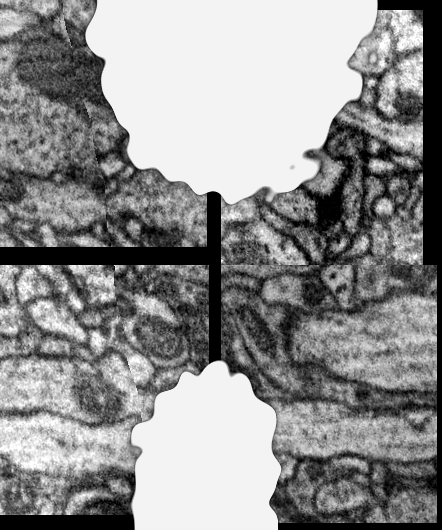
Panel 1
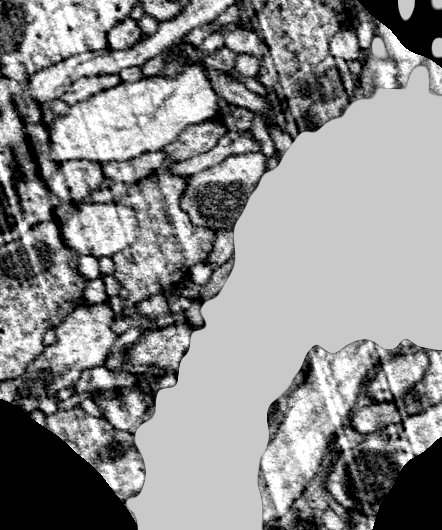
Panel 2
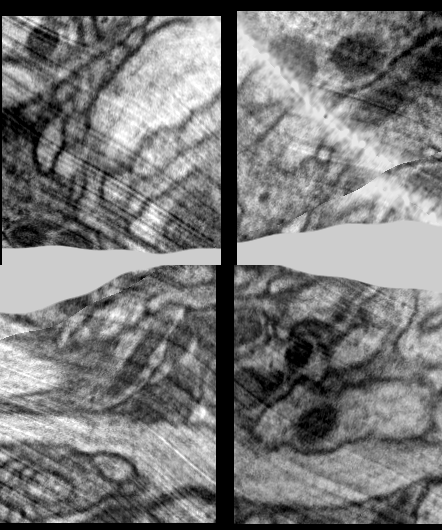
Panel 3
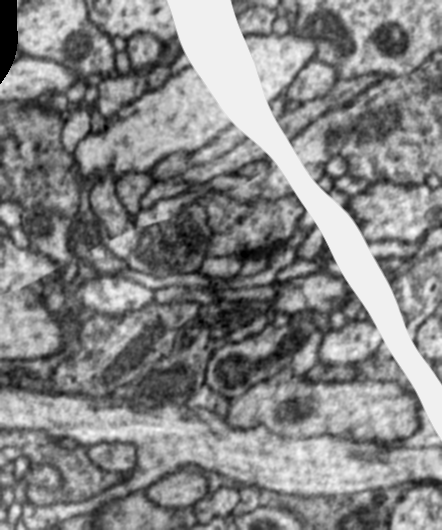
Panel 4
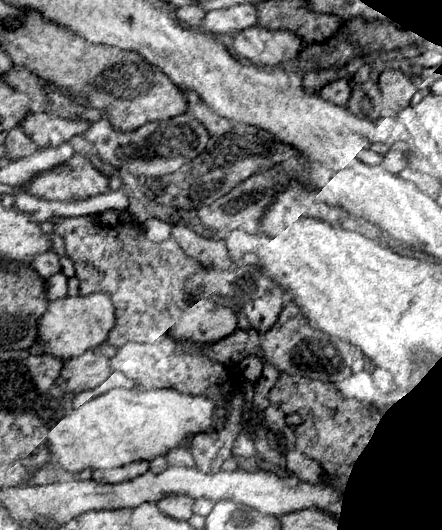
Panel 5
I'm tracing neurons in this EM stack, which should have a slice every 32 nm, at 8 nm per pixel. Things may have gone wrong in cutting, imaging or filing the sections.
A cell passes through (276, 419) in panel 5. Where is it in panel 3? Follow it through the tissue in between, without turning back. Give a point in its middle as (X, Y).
(160, 83)

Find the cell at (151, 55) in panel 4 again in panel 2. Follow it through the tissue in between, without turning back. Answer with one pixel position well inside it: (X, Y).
(123, 36)

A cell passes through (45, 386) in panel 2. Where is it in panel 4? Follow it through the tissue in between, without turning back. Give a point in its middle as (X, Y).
(387, 212)

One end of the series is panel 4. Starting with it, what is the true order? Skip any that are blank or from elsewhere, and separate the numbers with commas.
4, 3, 2, 1, 5

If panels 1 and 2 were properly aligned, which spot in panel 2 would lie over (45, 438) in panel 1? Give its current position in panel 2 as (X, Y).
(264, 481)

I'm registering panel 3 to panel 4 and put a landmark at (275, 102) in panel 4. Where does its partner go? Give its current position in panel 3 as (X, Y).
(213, 104)

